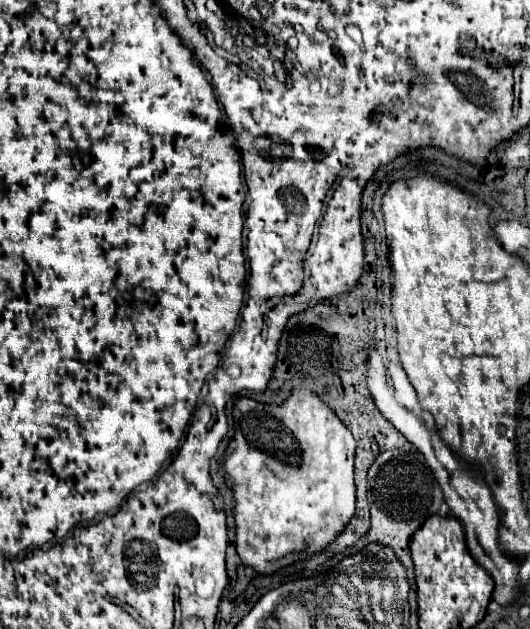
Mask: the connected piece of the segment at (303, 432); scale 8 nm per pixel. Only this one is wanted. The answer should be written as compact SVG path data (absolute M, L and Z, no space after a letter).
M307 387L295 391L279 407L239 397L233 407L233 419L237 423L235 435L229 443L229 451L233 453L225 457L223 469L227 479L233 483L235 549L245 567L251 567L259 575L271 575L293 563L293 555L307 551L309 545L323 551L343 533L355 515L355 439L333 411Z

